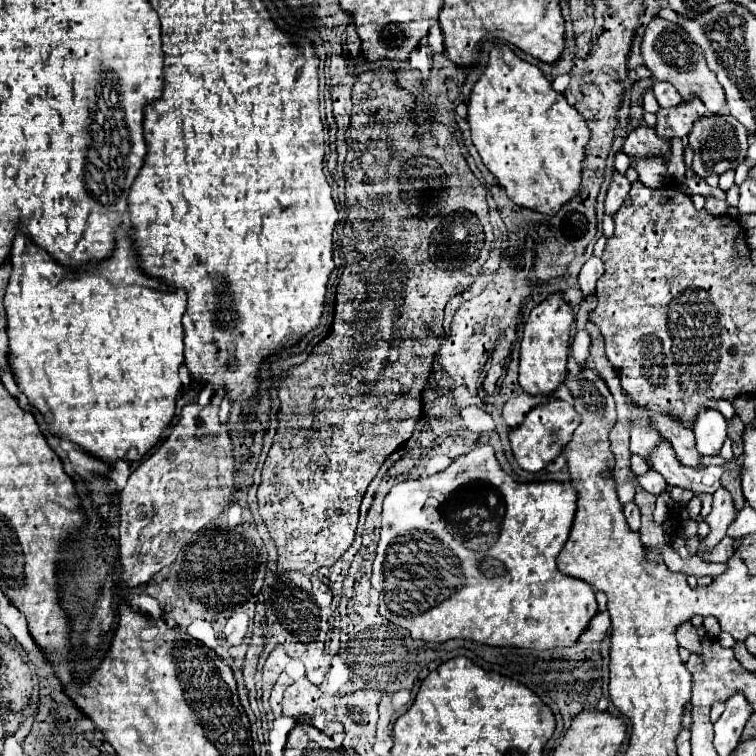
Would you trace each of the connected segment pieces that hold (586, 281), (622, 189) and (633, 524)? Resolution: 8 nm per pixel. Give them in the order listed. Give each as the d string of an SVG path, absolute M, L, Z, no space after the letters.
M590 257L580 275L578 275L578 283L580 283L580 289L582 289L582 295L588 297L588 295L594 295L596 293L596 281L604 275L604 263L602 259L598 257Z
M614 173L612 177L612 183L610 183L610 189L608 189L608 197L606 197L606 215L614 217L614 213L618 213L618 209L622 207L626 195L630 191L630 181L620 175L620 173Z
M626 503L624 505L624 517L626 517L626 523L632 531L638 531L640 529L640 511L634 503Z

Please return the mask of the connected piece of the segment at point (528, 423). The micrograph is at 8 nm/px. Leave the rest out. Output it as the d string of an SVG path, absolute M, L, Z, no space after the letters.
M552 399L544 405L534 407L526 415L524 423L510 431L510 445L512 445L512 451L514 451L518 465L530 473L544 469L548 463L552 463L562 453L562 449L566 447L566 443L570 441L570 437L578 425L580 425L580 415L566 401Z

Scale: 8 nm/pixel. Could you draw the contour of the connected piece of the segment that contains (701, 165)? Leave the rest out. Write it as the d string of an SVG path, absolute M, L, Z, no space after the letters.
M712 115L712 117L702 117L696 121L692 133L688 135L688 143L694 151L694 161L692 161L692 171L700 177L708 175L722 175L726 171L734 171L744 159L746 159L746 149L748 149L748 131L744 129L742 123L738 123L732 115Z

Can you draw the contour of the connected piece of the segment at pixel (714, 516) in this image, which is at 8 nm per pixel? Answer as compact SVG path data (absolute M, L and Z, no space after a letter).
M718 489L714 493L714 501L712 501L712 513L704 519L710 525L710 535L702 537L700 549L698 549L698 557L702 557L702 561L710 561L710 551L726 537L726 529L728 525L736 519L738 509L732 503L732 497L726 489Z

